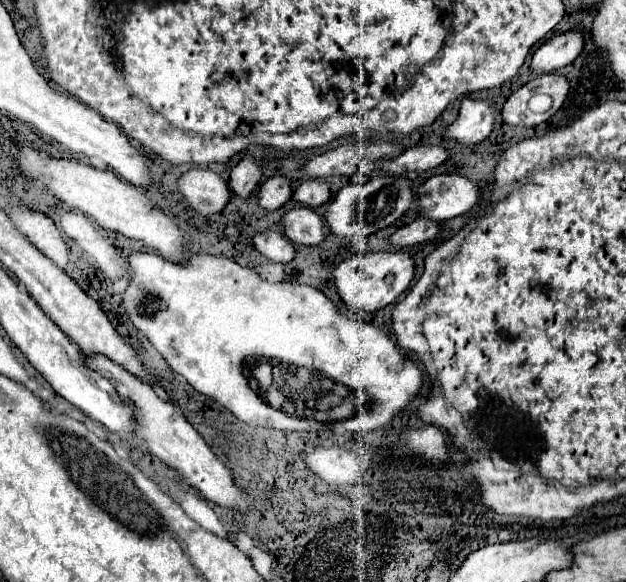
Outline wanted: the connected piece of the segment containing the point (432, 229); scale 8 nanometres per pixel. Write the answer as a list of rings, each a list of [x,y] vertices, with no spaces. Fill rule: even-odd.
[[[416,219],[410,225],[400,227],[392,237],[390,237],[390,245],[394,249],[406,249],[406,247],[414,247],[420,245],[424,241],[430,241],[438,235],[440,231],[440,223],[430,221],[430,219]]]

